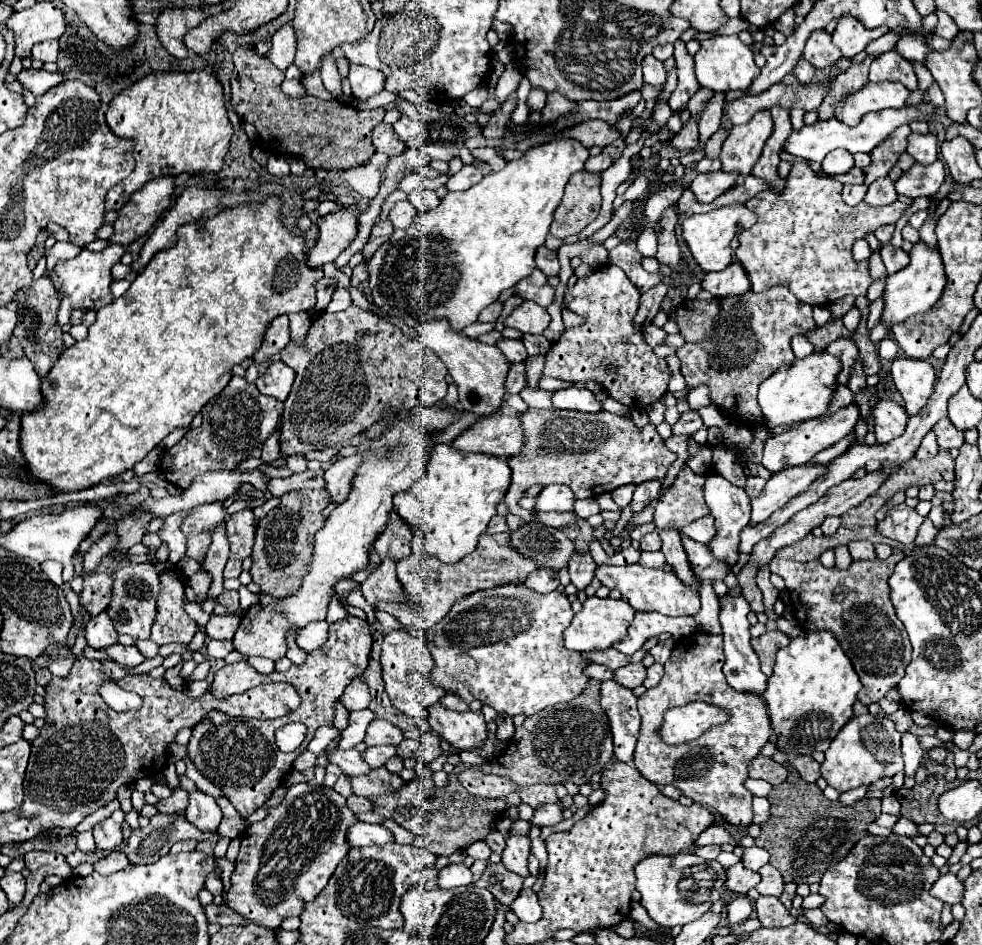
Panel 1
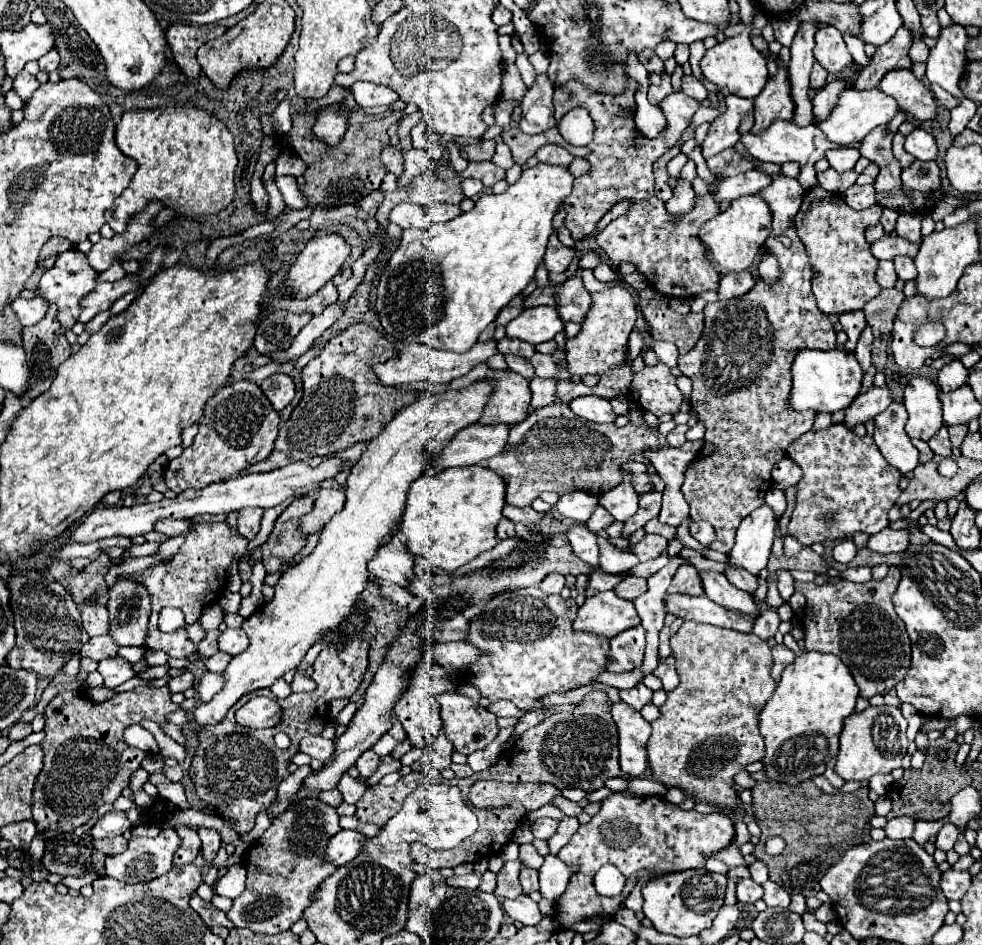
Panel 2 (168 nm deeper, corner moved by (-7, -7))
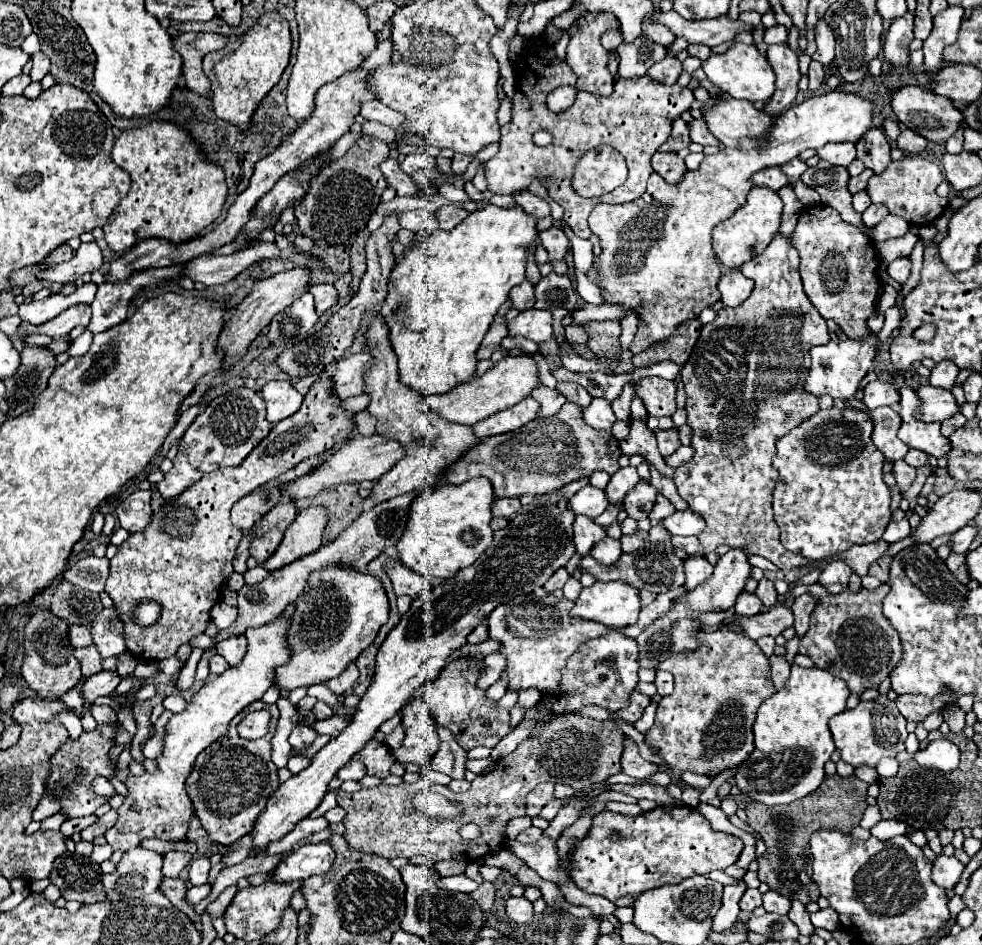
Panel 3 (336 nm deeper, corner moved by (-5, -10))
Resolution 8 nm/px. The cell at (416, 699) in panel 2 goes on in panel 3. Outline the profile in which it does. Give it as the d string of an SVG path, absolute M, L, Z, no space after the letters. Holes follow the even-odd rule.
M417 694L411 702L407 702L407 706L403 706L401 726L405 730L405 740L403 740L401 748L397 748L393 752L393 756L399 762L415 762L419 766L425 766L431 760L431 756L437 752L439 738L435 734L435 720L431 718L431 710L427 710L427 700L423 698L423 694Z

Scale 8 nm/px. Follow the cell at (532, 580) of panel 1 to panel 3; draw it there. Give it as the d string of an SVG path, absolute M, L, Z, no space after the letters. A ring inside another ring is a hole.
M559 568L547 582L545 582L545 590L547 592L553 592L553 590L559 590L559 588L563 588L563 584L567 582L567 578L569 578L569 574L567 574L567 570L565 568Z

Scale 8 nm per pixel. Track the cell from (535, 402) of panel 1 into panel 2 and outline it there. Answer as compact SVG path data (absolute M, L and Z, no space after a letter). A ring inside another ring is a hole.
M559 381L557 383L557 401L561 401L561 403L569 403L583 395L595 395L593 387L587 387L581 381L577 381L577 383L575 381Z

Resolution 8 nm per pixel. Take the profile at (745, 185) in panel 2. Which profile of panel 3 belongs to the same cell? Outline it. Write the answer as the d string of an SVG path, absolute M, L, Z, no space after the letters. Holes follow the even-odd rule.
M773 166L773 168L763 168L763 170L755 172L751 176L751 182L753 182L753 186L765 186L765 188L771 188L777 192L781 186L787 184L787 176L779 168Z

